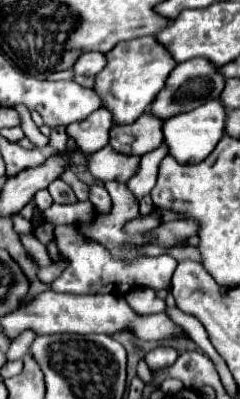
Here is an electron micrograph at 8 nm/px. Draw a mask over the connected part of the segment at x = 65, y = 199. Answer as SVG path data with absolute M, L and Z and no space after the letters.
M57 178L55 182L51 182L47 190L49 190L49 194L53 196L53 200L55 200L57 204L75 204L75 202L77 202L77 196L75 196L75 192L71 190L71 186L65 184L61 178Z

